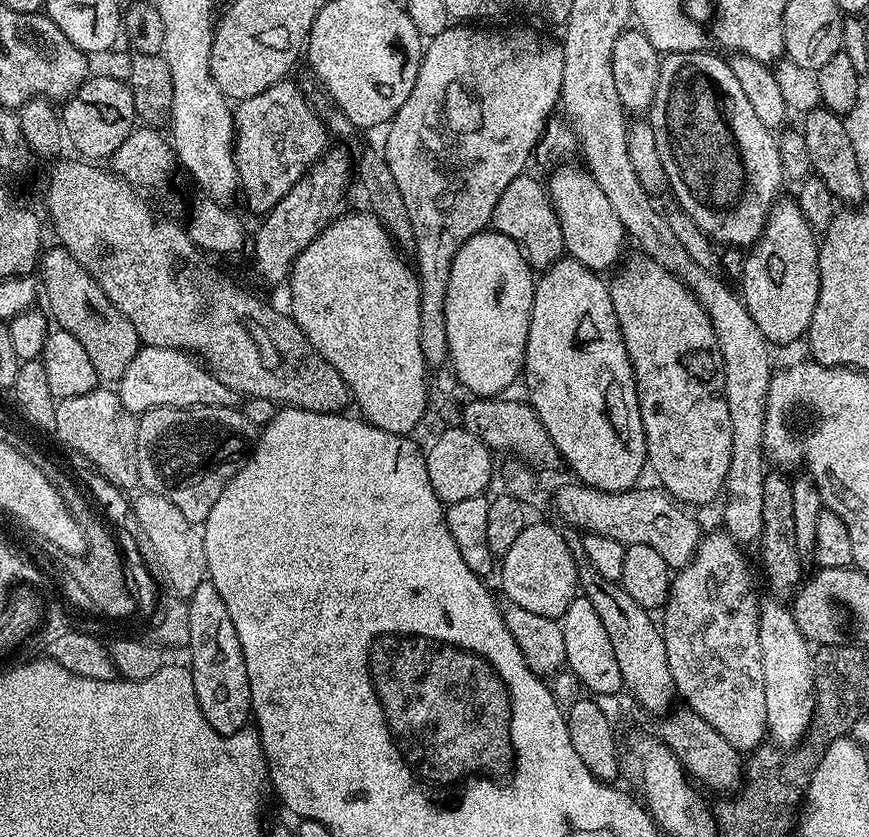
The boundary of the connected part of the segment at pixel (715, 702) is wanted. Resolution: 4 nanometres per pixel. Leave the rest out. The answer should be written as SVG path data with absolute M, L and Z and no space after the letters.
M723 530L712 532L709 536L707 533L701 539L691 562L685 568L679 569L672 577L672 589L668 591L668 601L664 603L662 609L662 615L664 615L662 631L666 642L666 662L670 662L670 674L676 687L676 696L684 699L681 701L690 710L694 710L694 714L698 714L698 718L704 718L706 722L710 722L710 726L714 726L714 730L718 730L718 734L722 734L722 738L726 738L726 742L730 742L730 746L740 749L741 753L748 754L765 743L768 736L768 723L766 722L766 678L762 674L762 646L758 642L762 600L752 593L752 568L748 565L747 558L740 552L743 552L741 545L737 544Z

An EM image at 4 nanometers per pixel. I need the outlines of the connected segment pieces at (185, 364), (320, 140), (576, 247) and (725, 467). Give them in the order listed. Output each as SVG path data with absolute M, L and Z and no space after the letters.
M140 346L126 367L114 391L127 412L139 414L152 408L200 408L206 406L232 406L237 393L232 392L197 357L178 348Z
M282 79L260 94L239 101L234 108L234 151L240 192L249 210L259 214L267 214L307 174L330 144L324 121L308 105L305 93L300 93L299 86L290 81Z
M580 166L560 168L546 180L546 187L558 218L558 226L562 226L565 253L597 274L604 274L607 268L616 262L618 264L618 256L623 252L626 241L624 226L591 174Z
M636 254L633 260L623 261L620 273L617 274L613 280L610 280L608 284L608 293L610 294L610 302L614 306L614 314L618 320L618 326L620 327L620 333L622 334L622 342L626 346L626 354L630 358L630 366L632 367L633 380L636 383L636 393L638 394L638 402L640 403L640 417L644 423L644 433L646 434L646 450L648 451L648 463L647 467L650 472L653 472L660 481L658 481L659 487L663 491L667 492L673 500L679 502L684 506L692 506L688 504L708 504L716 495L719 497L724 492L724 483L728 477L728 471L730 470L730 446L732 445L732 431L730 430L730 410L726 406L726 398L724 397L724 363L722 362L722 354L718 350L718 338L714 338L714 326L710 326L710 318L706 318L706 310L702 310L702 306L694 298L694 294L683 284L678 278L674 278L674 274L670 274L670 270L666 270L662 266L658 266L658 262L654 262L649 256L643 254Z

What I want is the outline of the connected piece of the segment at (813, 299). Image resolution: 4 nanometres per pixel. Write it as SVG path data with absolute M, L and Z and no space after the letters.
M777 199L759 240L747 249L745 268L742 278L738 281L738 292L744 301L746 310L754 322L758 322L758 330L762 330L764 339L769 345L792 344L803 337L810 326L810 318L814 318L814 306L818 302L818 286L820 285L820 245L817 233L802 218L802 210L795 199Z

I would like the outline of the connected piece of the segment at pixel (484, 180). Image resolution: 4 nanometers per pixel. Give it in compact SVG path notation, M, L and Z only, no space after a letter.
M449 26L442 30L436 37L427 41L426 47L420 57L420 69L418 78L414 82L414 90L410 90L410 98L402 102L387 125L388 137L384 140L382 155L384 161L390 166L390 174L394 174L394 186L398 186L398 194L402 194L402 202L406 206L406 214L410 214L410 222L414 230L414 271L416 279L420 282L420 313L418 314L418 342L422 346L422 358L428 364L429 369L436 370L449 363L448 343L446 342L446 290L450 280L450 266L454 254L470 237L485 231L491 225L494 206L498 206L498 198L502 198L506 186L514 182L525 171L528 159L533 159L538 145L553 119L552 111L557 111L560 104L560 91L562 90L562 62L564 61L564 49L559 43L556 44L548 36L539 36L531 32L531 27L516 26L520 28L508 28L505 32L483 32L480 26Z

